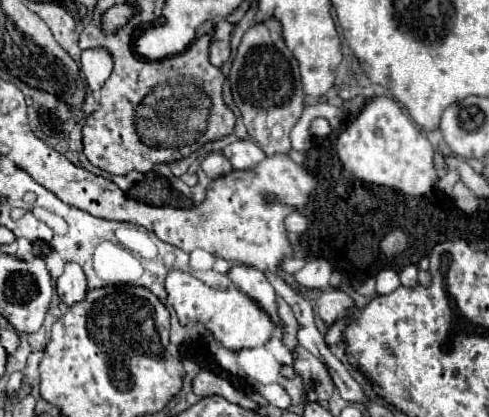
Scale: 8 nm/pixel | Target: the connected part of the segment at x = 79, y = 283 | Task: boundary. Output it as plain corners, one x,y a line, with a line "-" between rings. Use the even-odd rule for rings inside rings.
66,263
64,273
56,281
56,295
66,305
74,305
84,299
86,295
86,277
80,265

